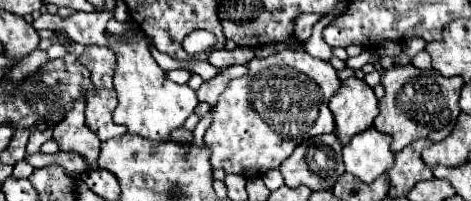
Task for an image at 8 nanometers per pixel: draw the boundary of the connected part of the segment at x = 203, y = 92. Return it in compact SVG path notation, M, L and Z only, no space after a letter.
M237 65L237 67L229 67L229 69L225 69L225 71L221 71L217 77L213 77L211 81L205 81L199 89L197 89L197 97L199 97L199 101L205 101L205 103L209 103L211 107L217 103L217 97L223 93L223 89L229 85L229 81L233 81L233 79L237 79L237 77L241 77L241 75L245 75L245 71L247 71L247 67L243 67L243 65Z

